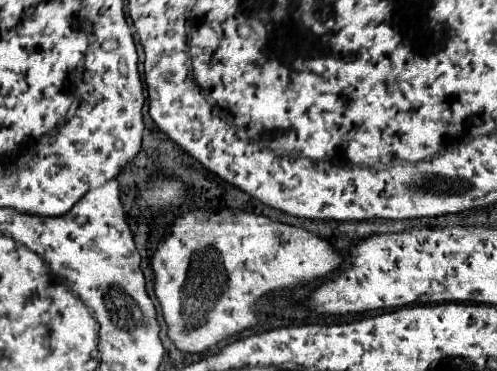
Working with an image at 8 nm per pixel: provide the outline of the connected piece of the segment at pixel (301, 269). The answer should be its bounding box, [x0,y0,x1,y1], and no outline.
[152,210,342,354]

